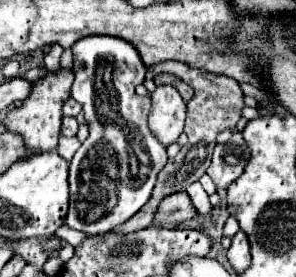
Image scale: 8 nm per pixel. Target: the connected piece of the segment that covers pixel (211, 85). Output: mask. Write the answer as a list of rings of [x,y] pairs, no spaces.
[[[166,61],[166,63],[156,63],[150,67],[150,71],[154,75],[158,73],[174,73],[178,79],[182,79],[184,83],[188,83],[190,87],[194,87],[196,95],[188,105],[188,113],[186,113],[186,125],[184,125],[184,133],[188,135],[188,143],[180,149],[180,153],[174,159],[168,159],[166,167],[162,169],[162,175],[158,175],[158,183],[154,187],[154,195],[150,197],[150,203],[146,203],[146,207],[142,207],[142,211],[138,211],[138,215],[134,215],[134,219],[128,219],[124,225],[116,227],[116,233],[132,233],[144,227],[150,227],[154,221],[154,213],[158,209],[158,203],[178,191],[186,191],[188,185],[192,185],[194,181],[198,181],[208,165],[210,165],[210,155],[212,149],[216,147],[216,135],[222,133],[224,129],[234,129],[238,119],[240,119],[240,111],[244,107],[244,95],[242,89],[238,87],[238,83],[226,75],[216,75],[210,71],[202,71],[202,69],[192,69],[186,67],[184,63],[176,63],[176,61]]]

